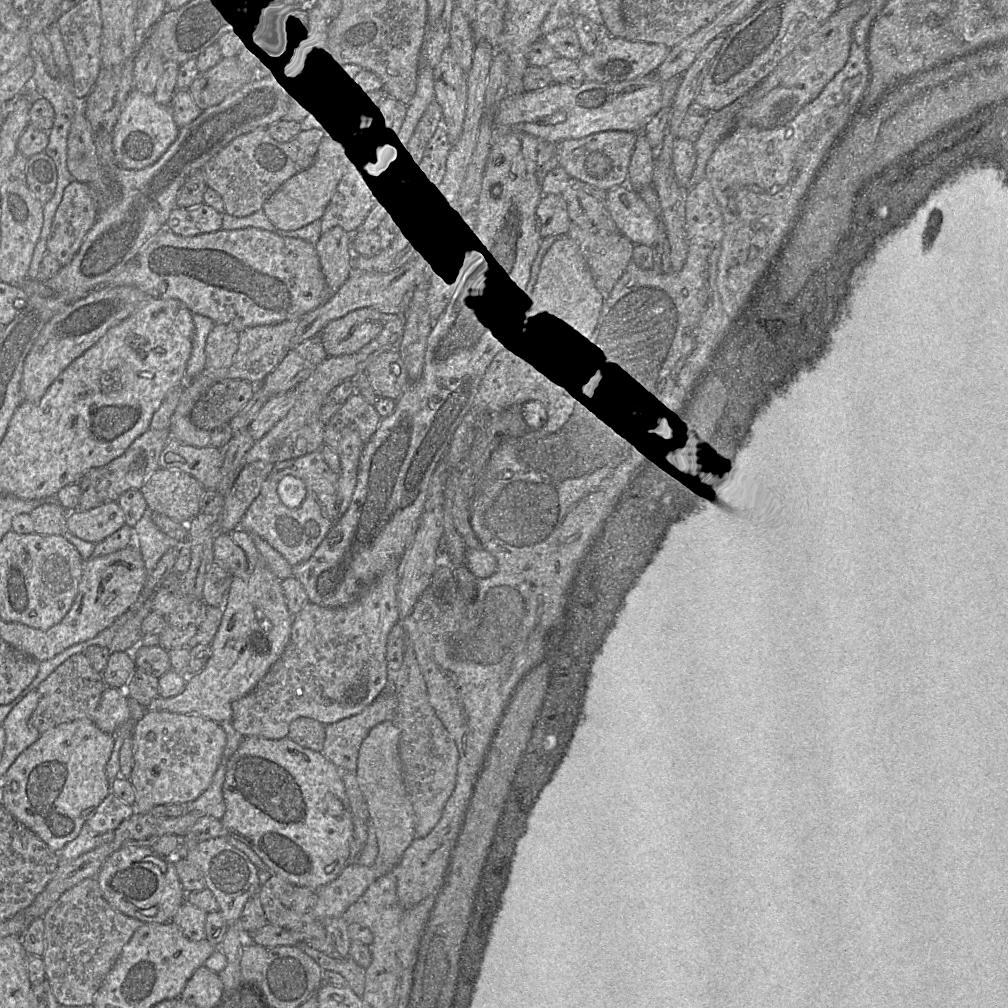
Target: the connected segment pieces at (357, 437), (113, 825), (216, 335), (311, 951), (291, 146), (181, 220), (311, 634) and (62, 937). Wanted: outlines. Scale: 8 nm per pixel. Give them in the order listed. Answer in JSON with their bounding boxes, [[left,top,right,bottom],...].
[[324,391,382,519],[87,792,134,834],[205,324,239,368],[296,941,365,997],[203,124,326,217],[166,203,223,236],[231,569,399,739],[42,878,144,1006]]

